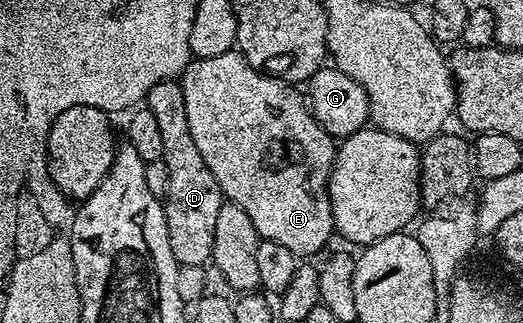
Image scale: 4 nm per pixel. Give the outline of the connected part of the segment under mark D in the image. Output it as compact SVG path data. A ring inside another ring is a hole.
M178 81L153 84L145 99L145 108L153 112L161 131L161 148L165 168L169 168L169 192L162 199L165 224L169 228L169 248L180 266L203 266L210 259L213 232L217 228L217 212L223 207L224 196L219 191L209 164L201 160L193 136L189 136L189 120L185 120L183 88Z

